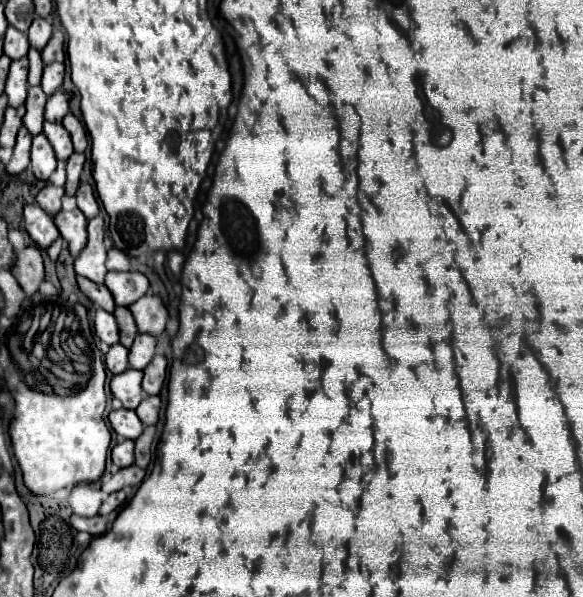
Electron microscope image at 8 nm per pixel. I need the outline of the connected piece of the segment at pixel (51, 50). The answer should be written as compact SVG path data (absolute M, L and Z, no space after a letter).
M55 30L51 40L47 42L47 46L41 50L41 56L43 56L43 62L49 64L49 62L63 62L65 60L65 52L63 52L63 44L65 44L65 36L61 30Z

